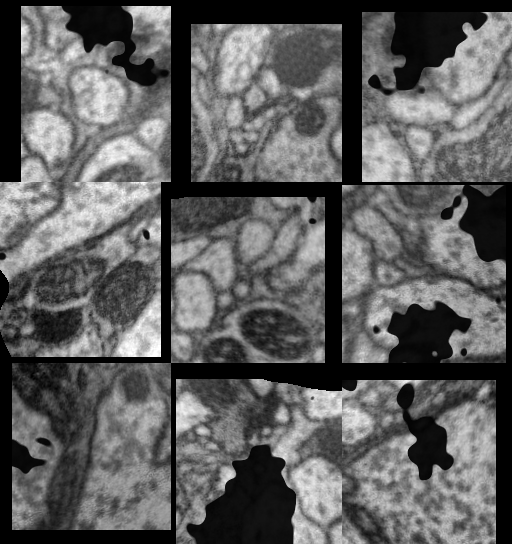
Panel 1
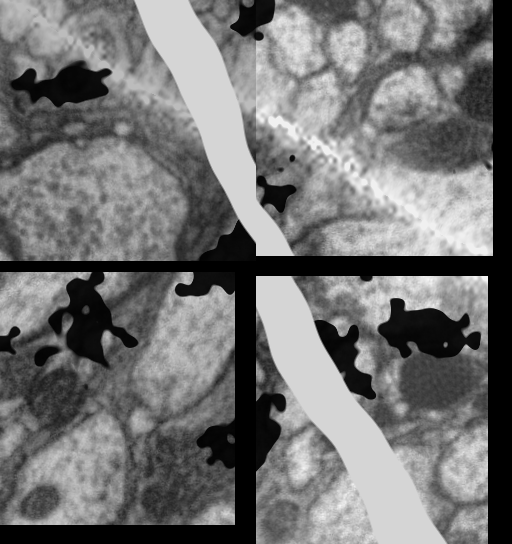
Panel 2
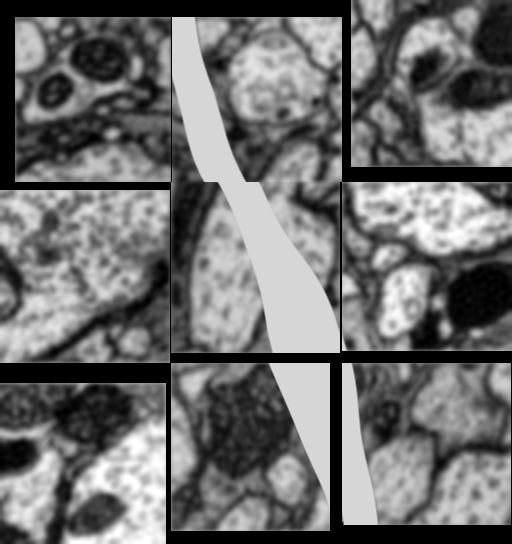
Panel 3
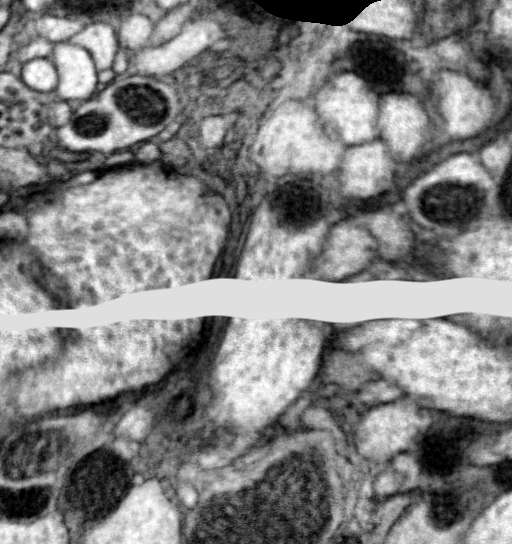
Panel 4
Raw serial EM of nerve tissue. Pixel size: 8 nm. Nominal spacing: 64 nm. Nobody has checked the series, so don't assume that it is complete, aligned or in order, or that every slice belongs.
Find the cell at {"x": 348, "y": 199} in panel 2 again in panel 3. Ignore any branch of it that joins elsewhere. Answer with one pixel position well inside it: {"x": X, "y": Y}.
{"x": 386, "y": 158}

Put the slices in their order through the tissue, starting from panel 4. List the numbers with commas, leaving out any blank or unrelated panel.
4, 1, 3, 2

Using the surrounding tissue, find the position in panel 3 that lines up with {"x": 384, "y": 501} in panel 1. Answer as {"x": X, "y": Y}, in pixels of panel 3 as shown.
{"x": 16, "y": 226}

